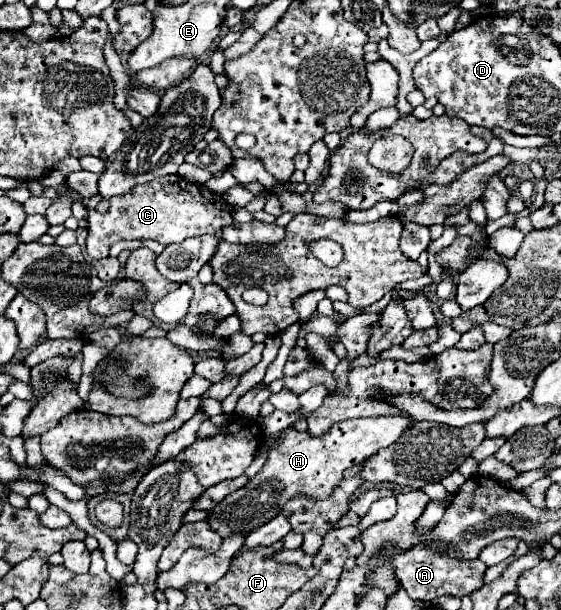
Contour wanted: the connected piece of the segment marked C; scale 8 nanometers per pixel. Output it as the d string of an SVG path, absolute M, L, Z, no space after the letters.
M164 175L144 185L134 185L132 191L124 195L110 197L110 209L106 215L98 213L94 207L100 203L102 195L92 197L86 203L88 209L88 255L92 259L108 257L110 247L120 239L152 239L162 245L182 243L188 237L214 235L220 239L222 227L234 223L232 207L222 199L222 195L212 193L204 185L190 183L180 175Z

